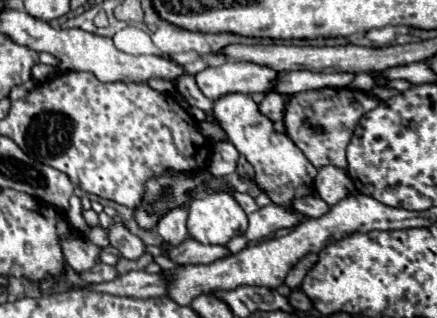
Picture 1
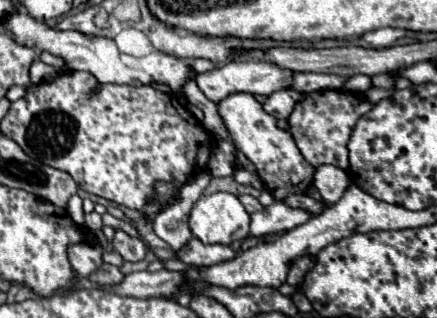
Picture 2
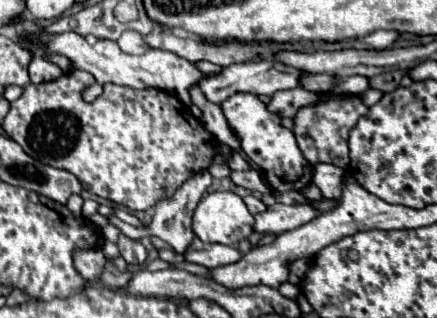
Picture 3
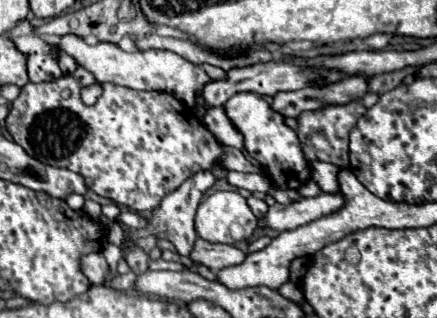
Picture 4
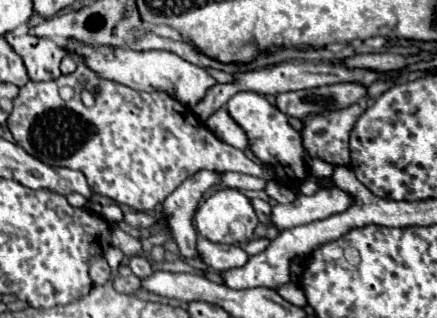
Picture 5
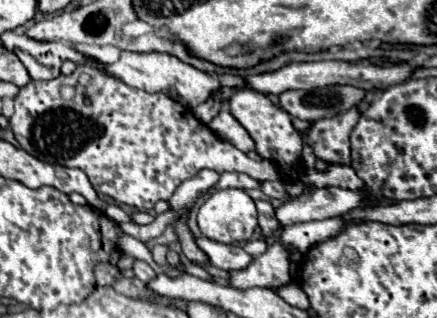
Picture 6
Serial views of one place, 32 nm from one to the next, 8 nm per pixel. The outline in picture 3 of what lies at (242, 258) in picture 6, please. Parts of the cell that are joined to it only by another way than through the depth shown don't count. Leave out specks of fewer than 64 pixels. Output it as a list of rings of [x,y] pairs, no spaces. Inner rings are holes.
[[[194,238],[192,244],[188,246],[188,252],[184,252],[186,262],[194,262],[206,268],[218,268],[224,264],[232,264],[240,260],[240,252],[234,246],[224,246],[224,244],[206,244],[200,238]]]

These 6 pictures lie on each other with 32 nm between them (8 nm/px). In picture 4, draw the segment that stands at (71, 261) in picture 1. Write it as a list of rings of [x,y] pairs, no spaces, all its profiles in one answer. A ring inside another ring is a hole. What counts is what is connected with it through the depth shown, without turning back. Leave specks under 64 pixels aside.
[[[90,252],[80,260],[80,268],[84,268],[84,274],[92,284],[102,284],[108,274],[108,262],[102,256],[102,252]]]

